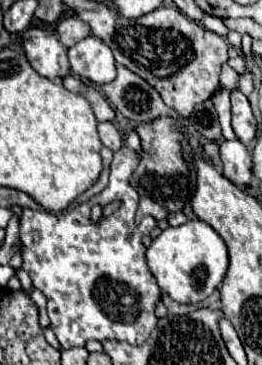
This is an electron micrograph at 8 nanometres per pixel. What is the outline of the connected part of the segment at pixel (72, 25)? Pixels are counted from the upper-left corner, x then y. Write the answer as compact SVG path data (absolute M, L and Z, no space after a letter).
M64 16L62 20L56 22L56 36L58 40L70 48L72 44L80 42L82 38L86 38L90 32L88 32L88 24L84 24L82 20L76 20L74 16Z

